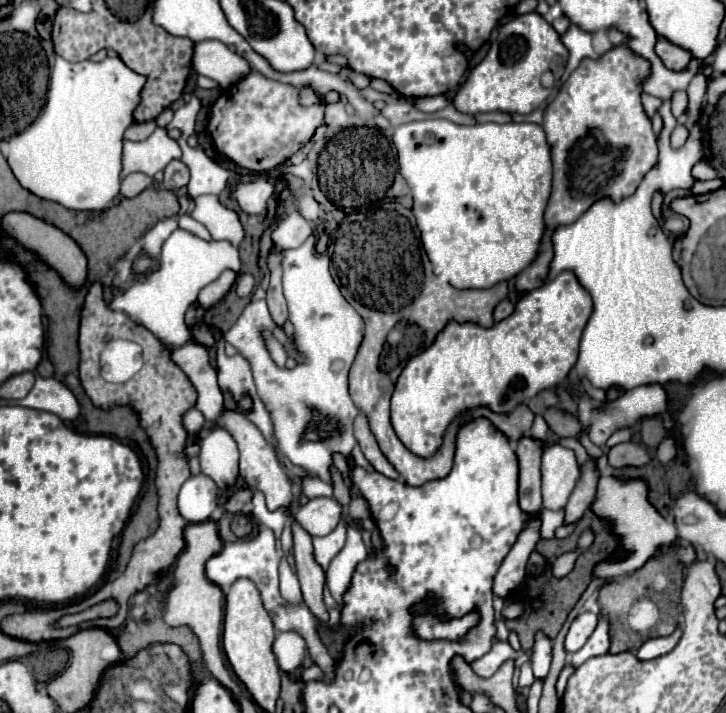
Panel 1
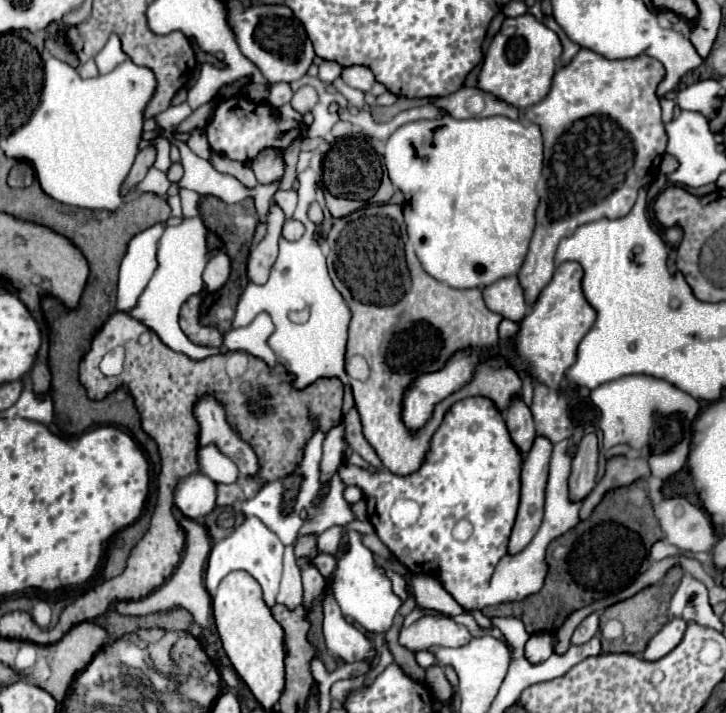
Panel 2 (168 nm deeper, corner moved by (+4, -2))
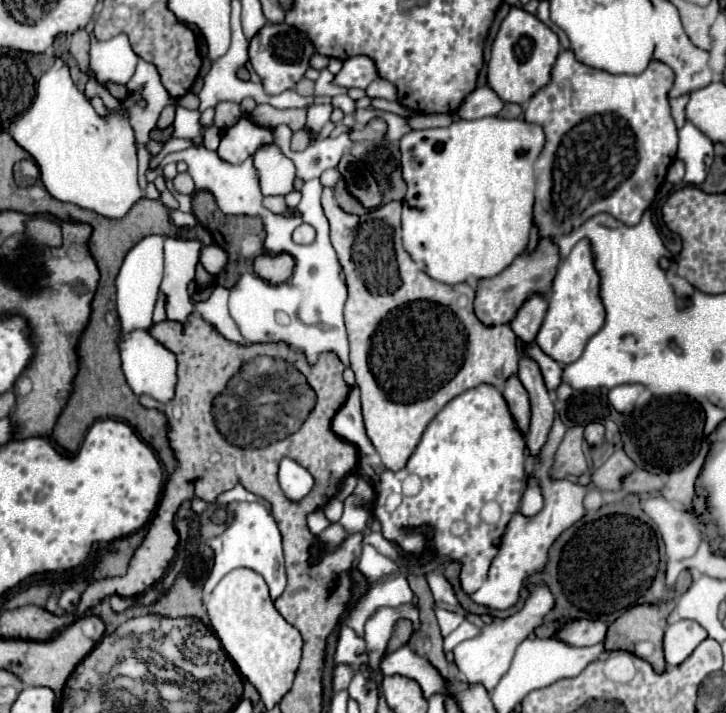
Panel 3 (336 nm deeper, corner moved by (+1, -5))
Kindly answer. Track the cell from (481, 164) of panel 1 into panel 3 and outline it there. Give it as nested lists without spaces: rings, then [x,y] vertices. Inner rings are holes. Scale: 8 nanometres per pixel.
[[[482,117],[474,121],[454,121],[450,127],[440,129],[422,129],[422,131],[410,131],[400,141],[402,151],[402,175],[408,183],[408,191],[402,203],[402,243],[412,261],[432,279],[456,285],[464,283],[470,277],[472,279],[484,279],[494,277],[502,269],[506,269],[526,247],[532,227],[532,207],[534,207],[534,161],[540,155],[540,149],[544,147],[544,131],[540,125],[526,123],[522,119],[502,119],[502,117]]]

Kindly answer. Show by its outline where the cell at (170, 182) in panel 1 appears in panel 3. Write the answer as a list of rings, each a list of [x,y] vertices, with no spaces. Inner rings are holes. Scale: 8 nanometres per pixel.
[[[178,173],[174,179],[174,187],[178,193],[186,193],[186,195],[194,193],[194,183],[192,177],[188,177],[188,173]]]

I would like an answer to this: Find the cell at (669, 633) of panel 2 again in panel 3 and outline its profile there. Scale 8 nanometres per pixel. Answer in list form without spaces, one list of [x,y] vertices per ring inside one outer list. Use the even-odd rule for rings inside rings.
[[[676,621],[672,625],[668,625],[666,635],[664,635],[664,655],[666,655],[666,663],[670,667],[680,665],[682,661],[686,661],[692,651],[708,637],[706,629],[702,625],[698,625],[696,621]]]

